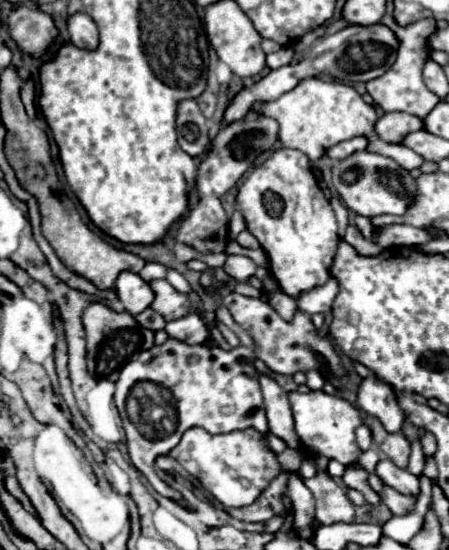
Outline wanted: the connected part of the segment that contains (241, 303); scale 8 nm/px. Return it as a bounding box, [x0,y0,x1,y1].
[223,292,343,376]

